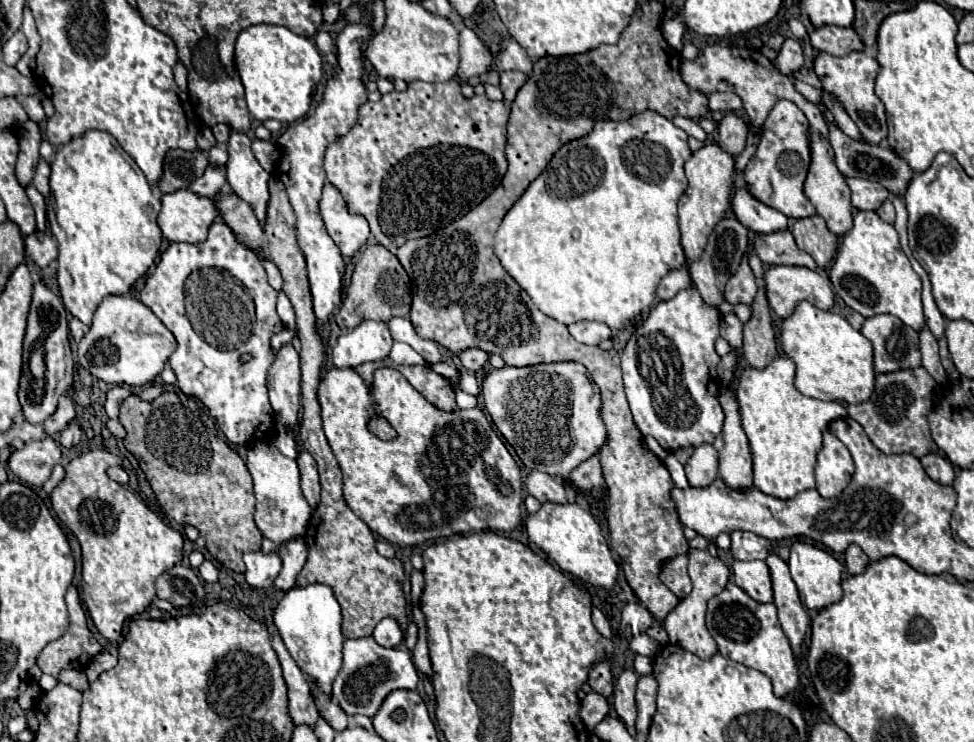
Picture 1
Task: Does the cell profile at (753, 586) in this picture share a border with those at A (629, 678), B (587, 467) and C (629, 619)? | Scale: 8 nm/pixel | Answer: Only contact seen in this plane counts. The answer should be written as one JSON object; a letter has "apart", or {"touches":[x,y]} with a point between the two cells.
{"A":"apart","B":"apart","C":"apart"}

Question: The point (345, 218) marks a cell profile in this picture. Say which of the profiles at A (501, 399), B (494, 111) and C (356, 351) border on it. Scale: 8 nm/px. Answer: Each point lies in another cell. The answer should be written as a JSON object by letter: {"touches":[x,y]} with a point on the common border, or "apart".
{"A":"apart","B":{"touches":[349,209]},"C":"apart"}

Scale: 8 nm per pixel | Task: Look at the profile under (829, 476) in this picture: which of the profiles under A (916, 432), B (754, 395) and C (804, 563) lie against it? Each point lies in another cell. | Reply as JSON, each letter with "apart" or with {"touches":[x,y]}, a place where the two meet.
{"A":"apart","B":{"touches":[816,456]},"C":"apart"}

